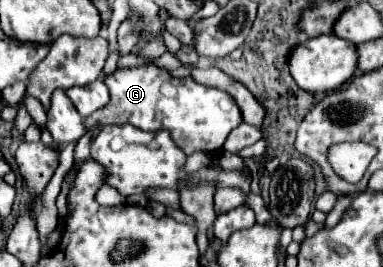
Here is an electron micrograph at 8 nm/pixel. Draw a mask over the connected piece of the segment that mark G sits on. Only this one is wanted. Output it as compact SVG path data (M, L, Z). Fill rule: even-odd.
M134 66L116 68L112 74L102 74L102 80L110 90L112 100L100 112L94 112L84 120L86 128L90 128L92 124L124 122L130 122L142 130L166 128L170 130L172 140L176 140L186 154L194 154L198 150L218 152L228 134L242 122L240 108L226 92L202 86L192 76L172 78L158 66Z

